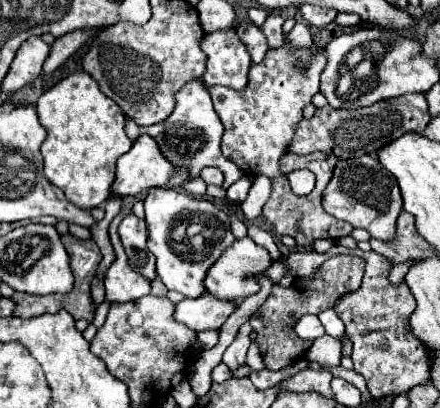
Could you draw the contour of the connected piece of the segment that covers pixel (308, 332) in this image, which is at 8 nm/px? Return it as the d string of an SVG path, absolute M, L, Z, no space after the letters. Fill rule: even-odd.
M303 316L303 318L299 318L299 324L297 324L295 332L297 332L299 338L305 338L305 340L315 340L315 338L325 334L325 330L323 330L323 326L321 326L317 316Z

